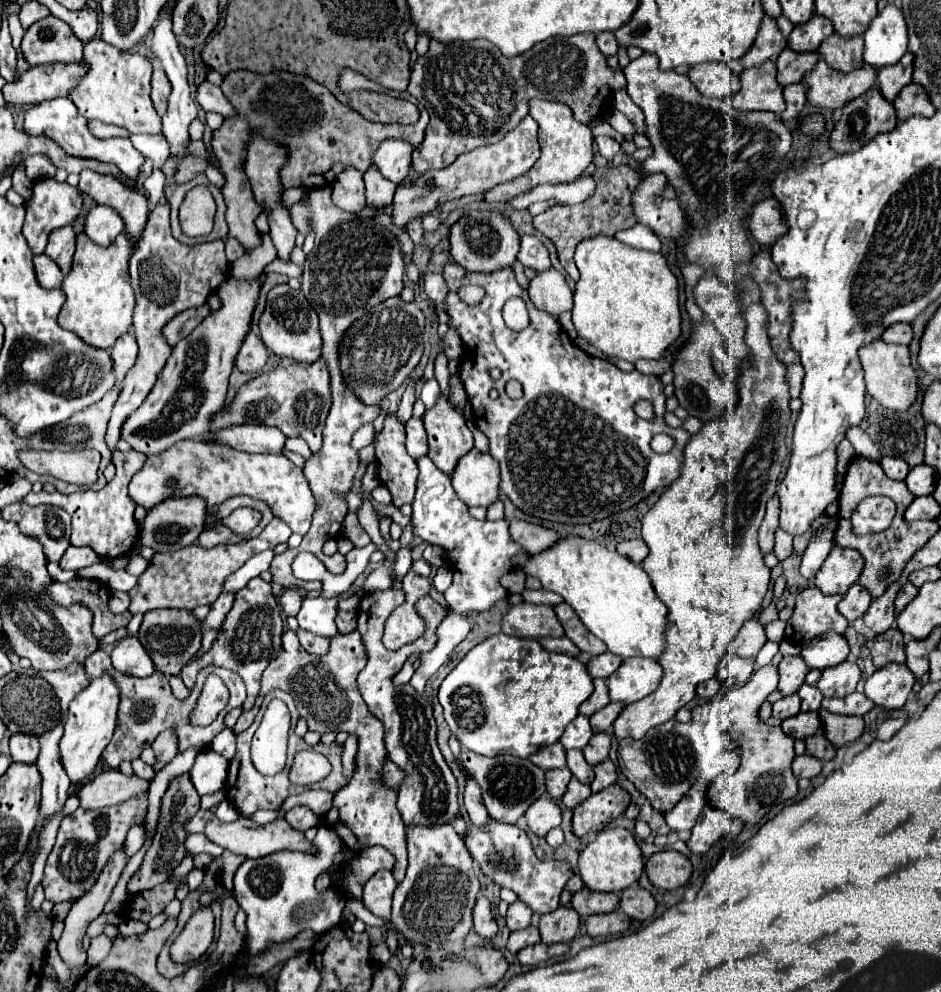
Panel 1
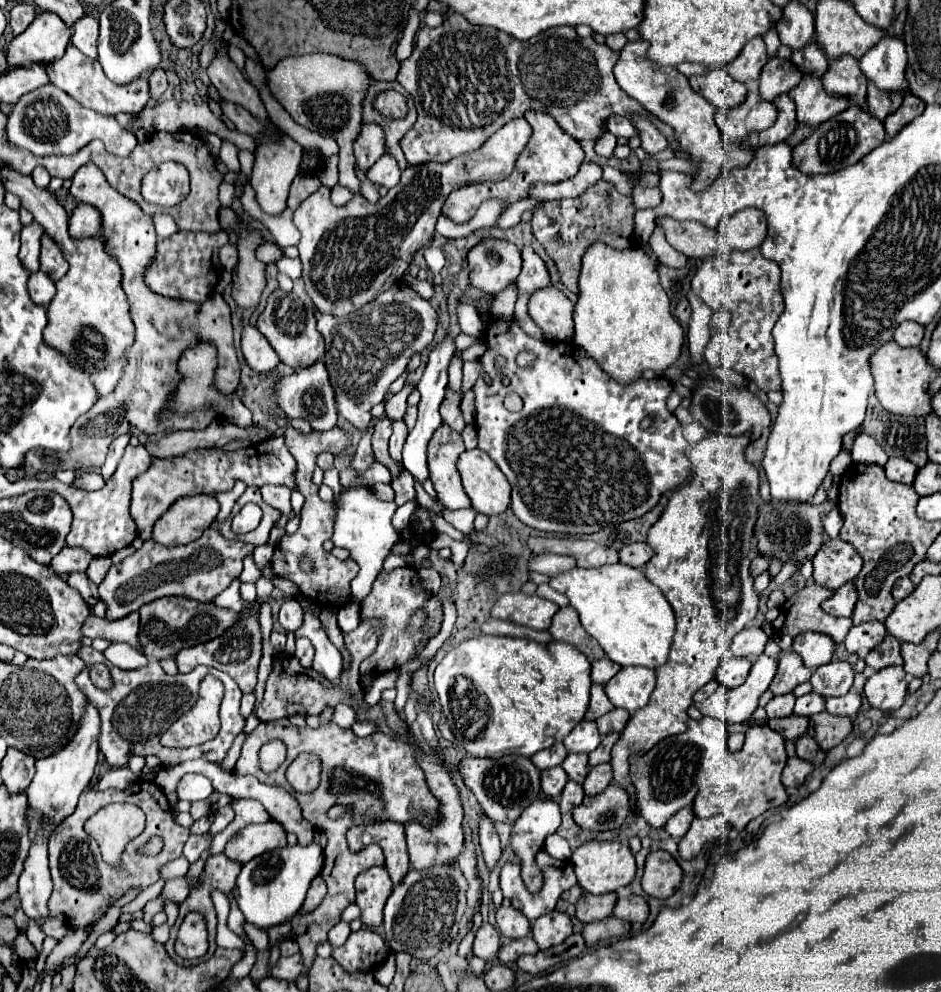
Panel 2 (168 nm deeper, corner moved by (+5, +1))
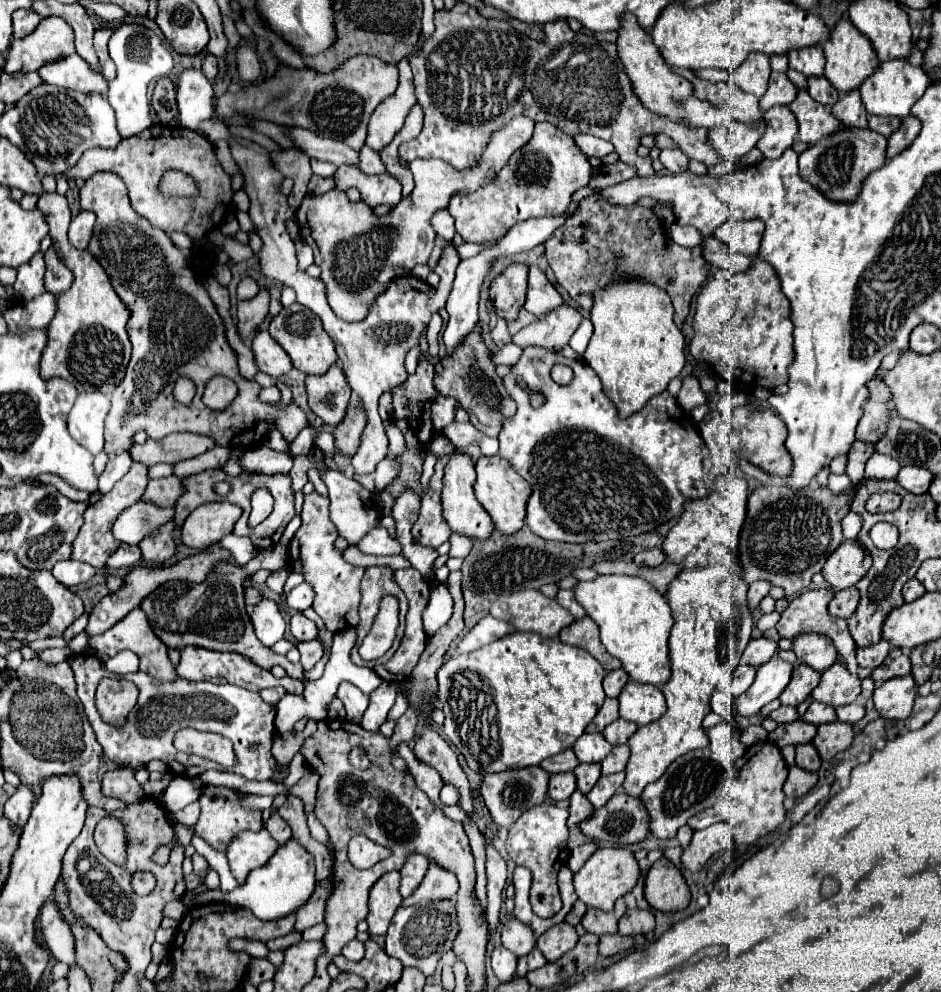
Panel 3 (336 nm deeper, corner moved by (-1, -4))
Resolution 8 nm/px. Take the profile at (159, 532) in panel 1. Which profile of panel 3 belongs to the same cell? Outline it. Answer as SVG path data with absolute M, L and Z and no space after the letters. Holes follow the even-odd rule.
M226 501L206 503L188 515L186 523L182 525L182 541L192 549L204 551L218 543L224 535L232 533L240 515L242 509L238 505Z

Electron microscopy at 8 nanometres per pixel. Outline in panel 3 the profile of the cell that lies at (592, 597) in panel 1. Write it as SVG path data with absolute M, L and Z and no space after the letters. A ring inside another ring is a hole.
M600 575L594 581L580 581L574 587L576 599L586 609L586 615L598 623L600 639L606 651L622 661L622 669L630 675L632 681L648 683L648 685L664 685L670 681L670 659L668 659L668 637L670 629L674 625L674 619L670 615L670 605L666 599L650 585L648 581L640 577L628 577L628 575Z

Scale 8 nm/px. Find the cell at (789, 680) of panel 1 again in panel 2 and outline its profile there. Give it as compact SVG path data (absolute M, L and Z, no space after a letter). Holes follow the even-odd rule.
M780 652L778 656L778 672L770 684L770 690L774 694L788 694L792 692L798 684L810 680L812 670L806 668L800 660L798 654L790 652Z

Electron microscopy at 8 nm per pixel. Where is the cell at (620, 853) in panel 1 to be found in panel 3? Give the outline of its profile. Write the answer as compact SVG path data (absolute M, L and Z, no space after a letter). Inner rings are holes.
M622 847L598 849L582 865L582 869L578 873L574 873L574 891L576 891L578 899L582 903L586 903L588 907L610 911L618 897L622 897L628 891L632 891L632 887L638 881L638 875L640 875L640 869L638 869L638 863L636 863L636 859L634 859L630 849L622 849Z

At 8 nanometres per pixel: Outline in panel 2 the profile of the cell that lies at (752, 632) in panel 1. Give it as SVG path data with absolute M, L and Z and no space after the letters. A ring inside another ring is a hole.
M744 628L738 632L730 644L730 652L734 656L742 656L750 662L754 662L762 652L768 642L768 636L764 634L762 628Z

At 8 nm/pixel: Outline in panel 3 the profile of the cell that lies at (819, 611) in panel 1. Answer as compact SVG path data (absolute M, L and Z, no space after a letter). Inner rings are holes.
M820 587L820 589L812 589L812 591L804 591L802 595L798 595L796 599L790 601L790 605L786 607L786 611L782 613L780 621L776 623L776 631L780 633L780 637L788 637L788 639L794 639L798 633L824 633L828 635L836 649L838 649L838 655L844 657L846 661L846 667L852 675L857 675L860 680L871 676L872 670L868 668L860 668L856 665L856 645L852 645L852 637L848 633L848 625L844 619L838 619L838 617L832 617L828 613L828 603L832 601L834 597L834 591L830 587Z

